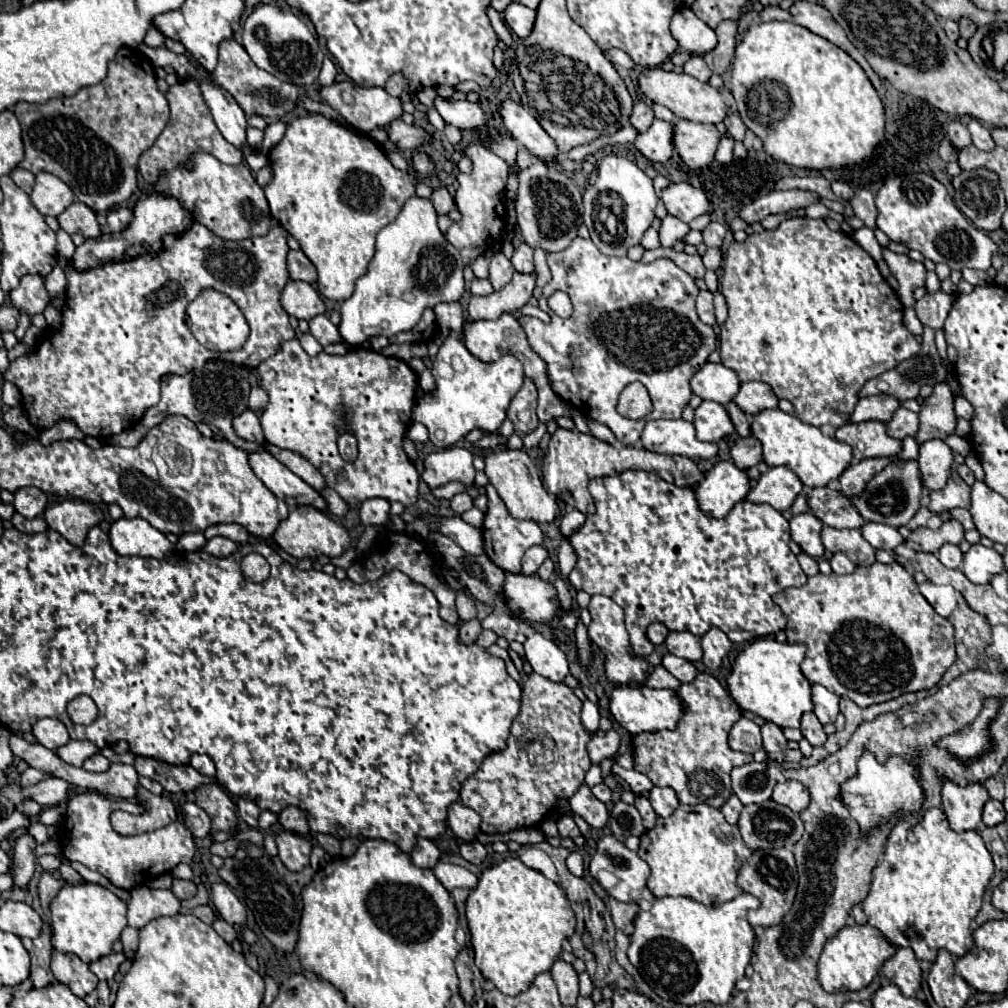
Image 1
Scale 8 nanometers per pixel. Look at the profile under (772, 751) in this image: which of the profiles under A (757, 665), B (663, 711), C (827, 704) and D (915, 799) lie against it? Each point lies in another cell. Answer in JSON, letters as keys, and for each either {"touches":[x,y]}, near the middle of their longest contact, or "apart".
{"A":{"touches":[775,724]},"B":"apart","C":"apart","D":"apart"}

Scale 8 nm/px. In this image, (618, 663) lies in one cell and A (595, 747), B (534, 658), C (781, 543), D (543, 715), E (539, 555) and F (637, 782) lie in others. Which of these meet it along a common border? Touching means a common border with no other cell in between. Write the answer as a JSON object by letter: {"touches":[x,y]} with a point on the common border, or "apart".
{"A":"apart","B":"apart","C":{"touches":[624,622]},"D":"apart","E":"apart","F":"apart"}

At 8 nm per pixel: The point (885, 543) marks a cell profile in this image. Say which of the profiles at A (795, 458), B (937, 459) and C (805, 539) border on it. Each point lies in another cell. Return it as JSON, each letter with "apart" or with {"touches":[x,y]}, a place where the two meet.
{"A":"apart","B":"apart","C":"apart"}

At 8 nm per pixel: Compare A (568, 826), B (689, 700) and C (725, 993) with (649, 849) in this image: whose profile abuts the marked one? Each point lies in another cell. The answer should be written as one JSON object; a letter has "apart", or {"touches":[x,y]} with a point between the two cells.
{"A":"apart","B":{"touches":[700,803]},"C":{"touches":[697,900]}}

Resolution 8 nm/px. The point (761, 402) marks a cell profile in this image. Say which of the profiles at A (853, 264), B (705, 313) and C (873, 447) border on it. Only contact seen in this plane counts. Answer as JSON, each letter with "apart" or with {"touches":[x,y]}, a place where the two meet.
{"A":{"touches":[763,382]},"B":"apart","C":"apart"}

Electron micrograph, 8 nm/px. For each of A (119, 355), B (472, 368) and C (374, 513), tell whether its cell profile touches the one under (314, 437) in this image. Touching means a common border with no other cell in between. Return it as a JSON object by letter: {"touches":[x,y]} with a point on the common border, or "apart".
{"A":{"touches":[275,353]},"B":{"touches":[411,410]},"C":{"touches":[374,497]}}

